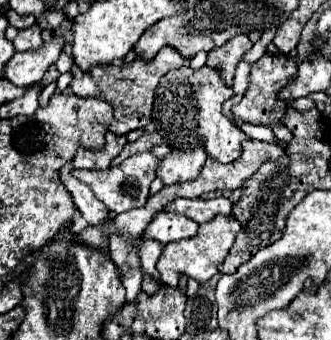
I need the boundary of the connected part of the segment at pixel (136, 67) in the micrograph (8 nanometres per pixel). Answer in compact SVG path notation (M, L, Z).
M165 46L163 50L159 50L159 54L149 60L149 62L143 62L143 60L133 60L125 66L93 66L89 72L83 72L77 64L71 68L71 74L73 74L73 80L69 84L71 92L77 94L77 96L93 96L93 98L101 98L105 102L109 102L113 106L113 120L109 124L109 130L117 136L125 136L127 132L131 130L137 130L137 128L145 128L151 120L151 110L153 110L153 92L159 84L159 78L173 70L173 68L179 68L183 66L183 58L181 54L171 48L171 46Z

